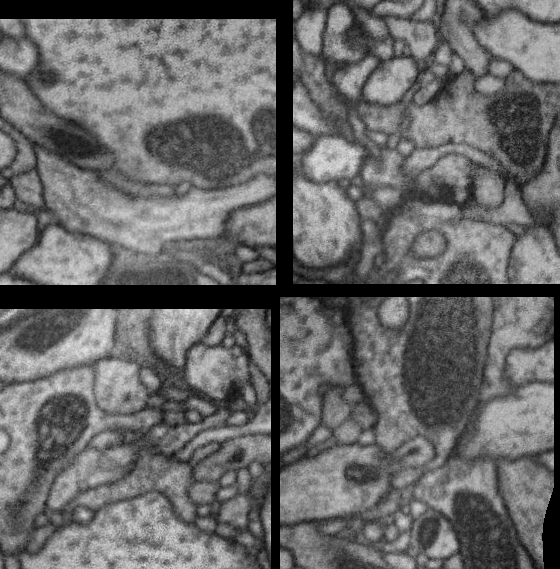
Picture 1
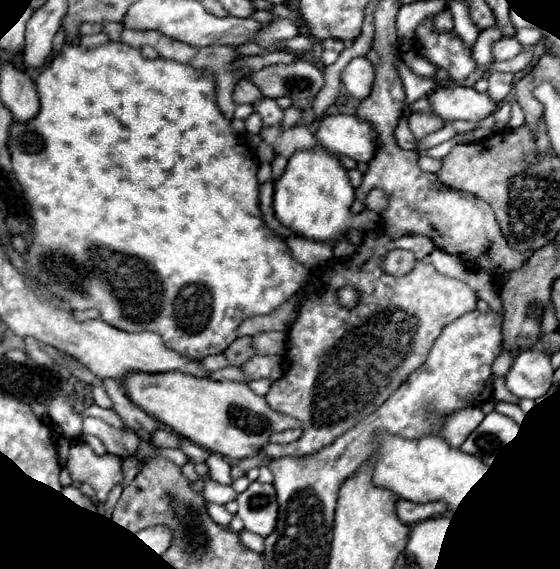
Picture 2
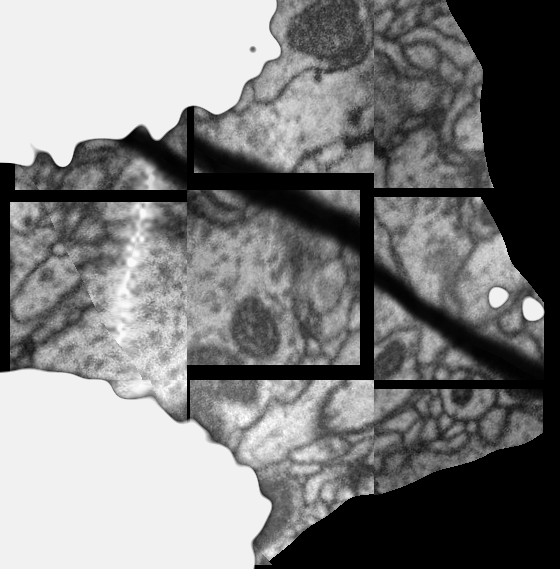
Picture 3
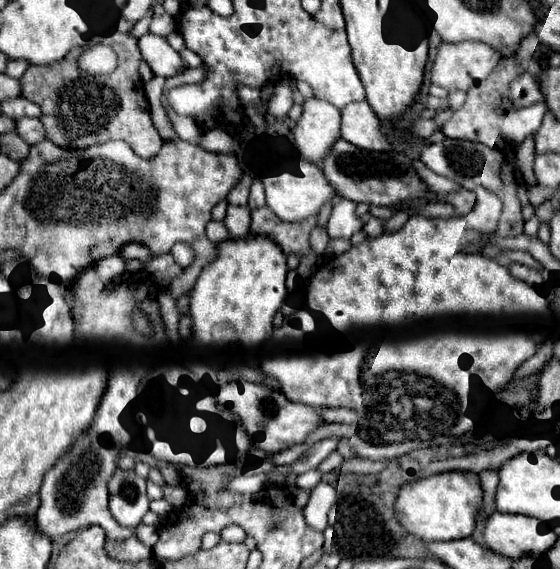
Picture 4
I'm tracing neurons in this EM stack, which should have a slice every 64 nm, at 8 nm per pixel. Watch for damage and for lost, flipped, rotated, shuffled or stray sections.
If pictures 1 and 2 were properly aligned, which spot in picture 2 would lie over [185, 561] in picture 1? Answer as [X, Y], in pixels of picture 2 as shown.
[204, 147]

